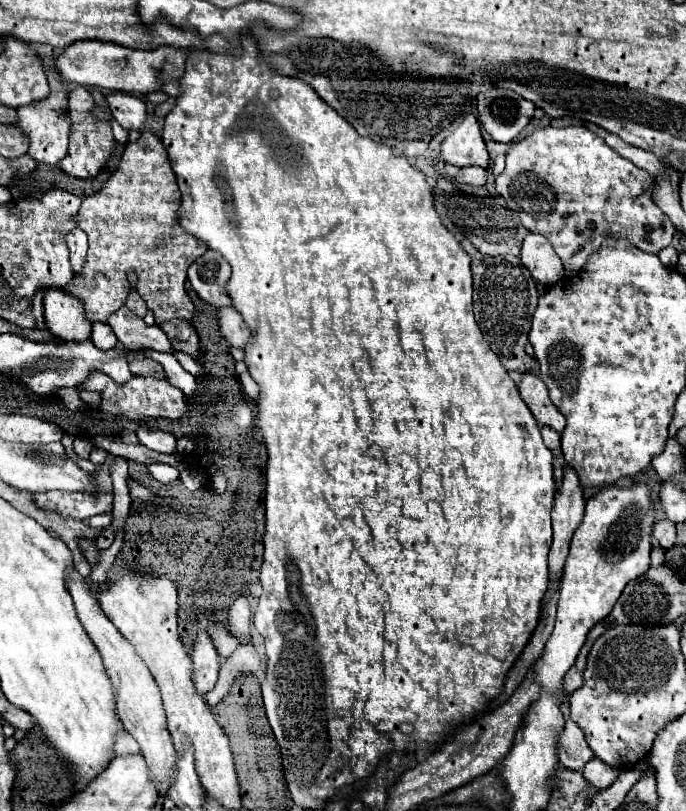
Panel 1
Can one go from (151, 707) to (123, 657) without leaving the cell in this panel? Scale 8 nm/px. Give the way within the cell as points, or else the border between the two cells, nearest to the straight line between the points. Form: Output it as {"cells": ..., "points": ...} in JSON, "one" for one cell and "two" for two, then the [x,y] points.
{"cells":"one","points":[[138,682]]}

